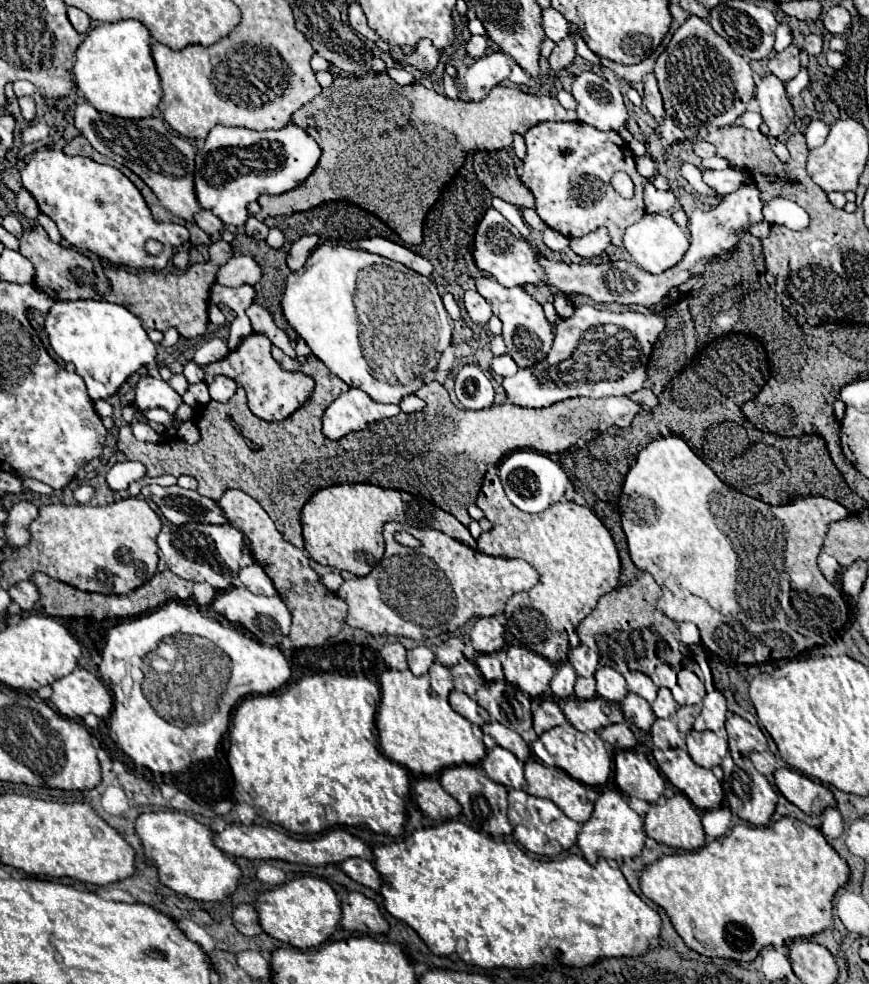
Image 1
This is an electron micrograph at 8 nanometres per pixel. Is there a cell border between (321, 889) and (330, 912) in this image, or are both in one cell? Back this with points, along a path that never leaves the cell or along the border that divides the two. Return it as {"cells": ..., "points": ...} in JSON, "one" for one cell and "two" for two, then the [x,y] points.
{"cells":"one","points":[[327,899]]}

